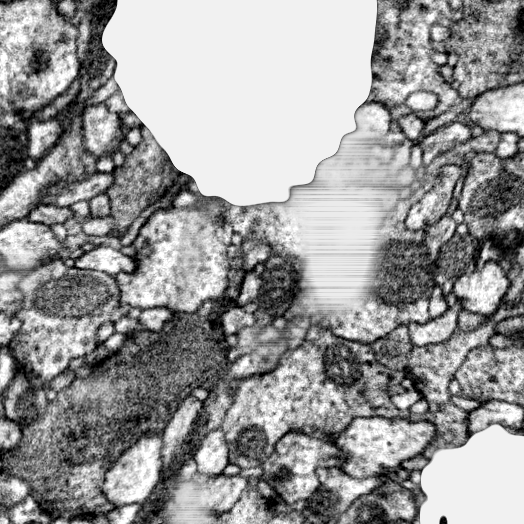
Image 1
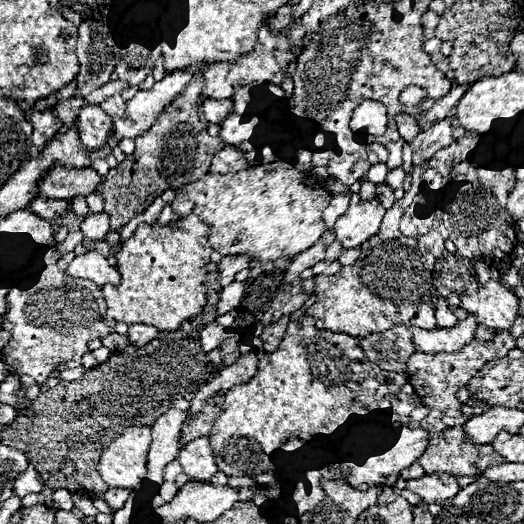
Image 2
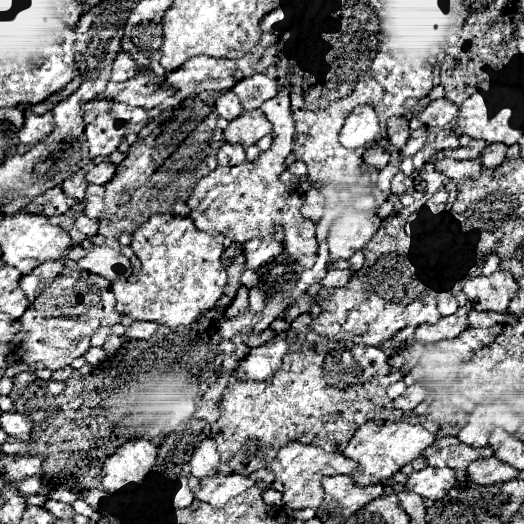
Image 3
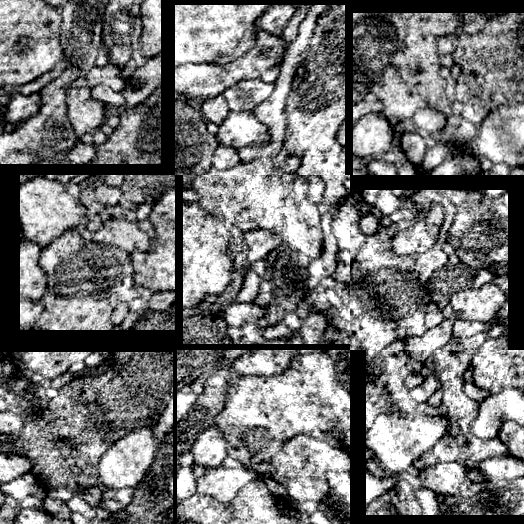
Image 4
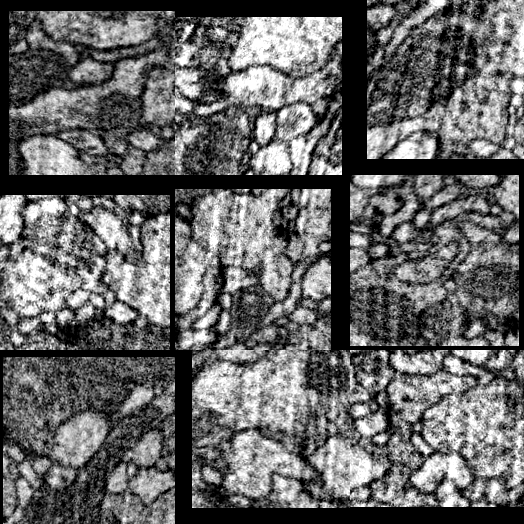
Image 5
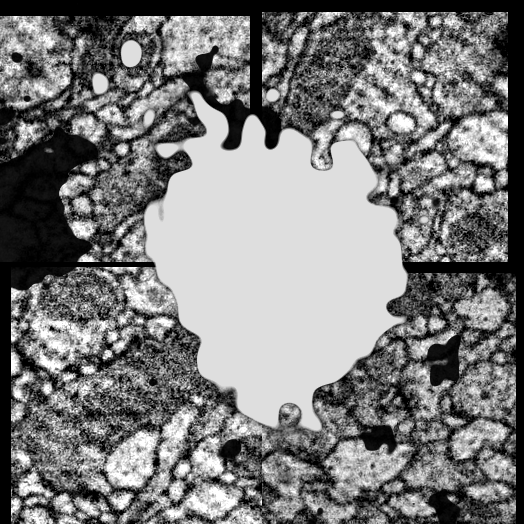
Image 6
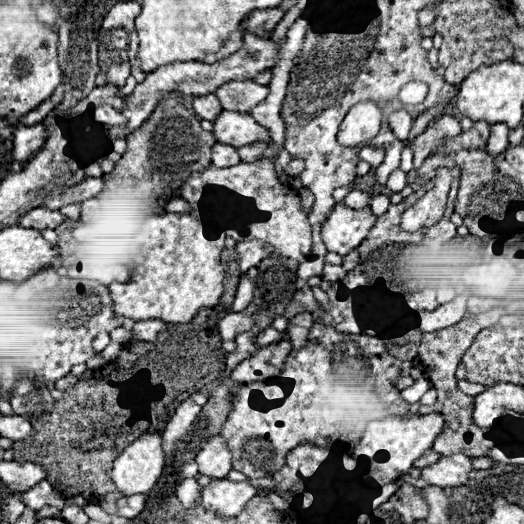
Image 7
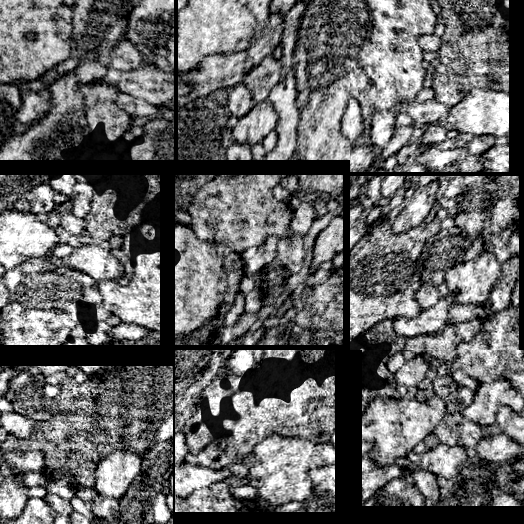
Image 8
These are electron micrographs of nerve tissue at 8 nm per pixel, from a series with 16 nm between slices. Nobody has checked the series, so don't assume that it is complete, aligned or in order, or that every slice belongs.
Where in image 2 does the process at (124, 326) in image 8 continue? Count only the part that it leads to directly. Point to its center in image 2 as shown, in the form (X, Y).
(140, 335)

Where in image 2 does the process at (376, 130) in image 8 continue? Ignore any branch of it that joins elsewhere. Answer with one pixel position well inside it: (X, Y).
(408, 128)

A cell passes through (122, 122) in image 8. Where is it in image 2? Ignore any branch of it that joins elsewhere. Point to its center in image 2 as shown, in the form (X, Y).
(94, 127)

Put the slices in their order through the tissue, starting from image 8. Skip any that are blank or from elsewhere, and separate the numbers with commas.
8, 3, 5, 4, 7, 1, 6, 2

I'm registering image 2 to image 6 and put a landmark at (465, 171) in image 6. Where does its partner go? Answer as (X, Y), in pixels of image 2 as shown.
(467, 141)

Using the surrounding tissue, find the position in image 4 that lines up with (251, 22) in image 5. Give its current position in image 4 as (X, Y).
(148, 11)

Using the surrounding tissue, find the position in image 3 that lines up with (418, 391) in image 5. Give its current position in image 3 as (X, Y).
(449, 354)

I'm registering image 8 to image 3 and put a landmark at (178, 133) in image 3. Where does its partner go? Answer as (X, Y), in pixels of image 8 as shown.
(189, 131)

